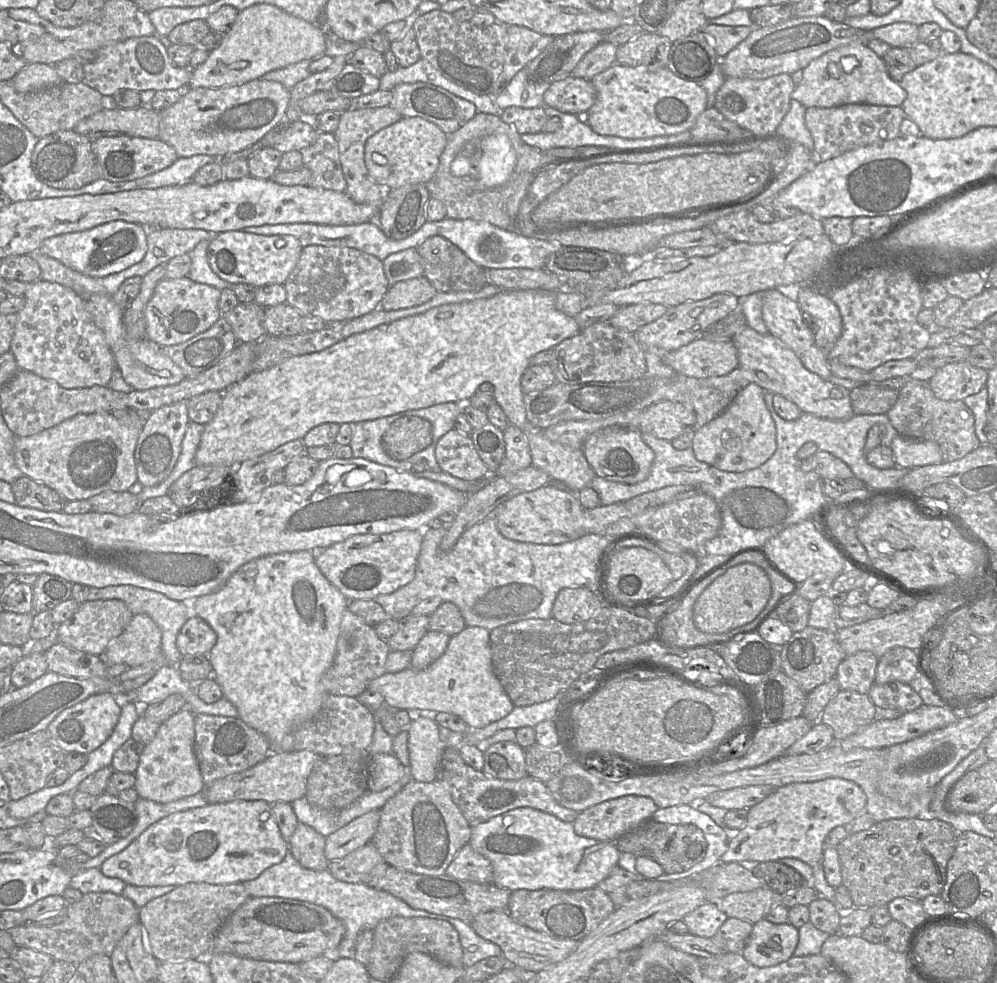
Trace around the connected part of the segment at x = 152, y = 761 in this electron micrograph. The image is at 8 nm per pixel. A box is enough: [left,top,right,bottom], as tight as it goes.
[134,706,205,803]

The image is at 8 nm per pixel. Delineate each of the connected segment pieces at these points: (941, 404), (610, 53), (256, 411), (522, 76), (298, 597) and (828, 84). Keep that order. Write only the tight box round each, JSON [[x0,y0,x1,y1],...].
[[887,379,981,462],[571,41,618,80],[195,290,581,467],[496,67,549,109],[194,550,348,753],[791,44,907,108]]

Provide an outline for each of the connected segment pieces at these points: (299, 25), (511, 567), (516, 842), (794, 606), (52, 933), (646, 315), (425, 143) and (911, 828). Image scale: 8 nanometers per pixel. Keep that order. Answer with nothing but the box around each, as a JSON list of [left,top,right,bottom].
[[186,4,326,89],[377,517,610,631],[469,807,620,891],[774,593,811,632],[8,892,139,965],[609,303,668,333],[364,117,447,190],[836,816,958,908]]

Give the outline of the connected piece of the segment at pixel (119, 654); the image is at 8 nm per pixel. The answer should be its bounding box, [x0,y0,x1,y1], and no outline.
[104,614,162,666]

